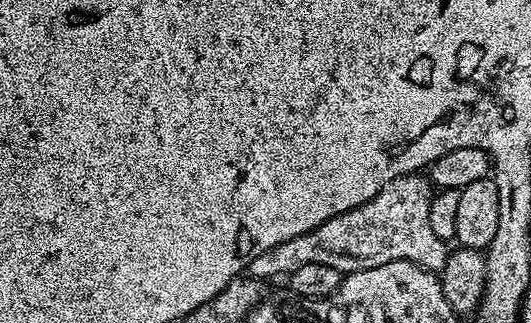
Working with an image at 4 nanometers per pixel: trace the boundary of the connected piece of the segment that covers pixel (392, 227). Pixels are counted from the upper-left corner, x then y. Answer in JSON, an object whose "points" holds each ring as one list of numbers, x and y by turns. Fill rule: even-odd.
{"points":[[424,174,400,175,395,181,387,181,362,207,351,209,342,215,331,217,323,225,303,233,299,237,291,237,291,241,283,241,283,245,275,245,270,251,253,256,247,268,248,274,257,279,273,279,276,275,288,277,299,265,329,265,331,269,339,269,342,273,350,271,366,271,375,269,375,265,387,265,387,261,411,261,423,269,440,273,445,267,450,248,431,229,428,207,435,194,435,187]]}

